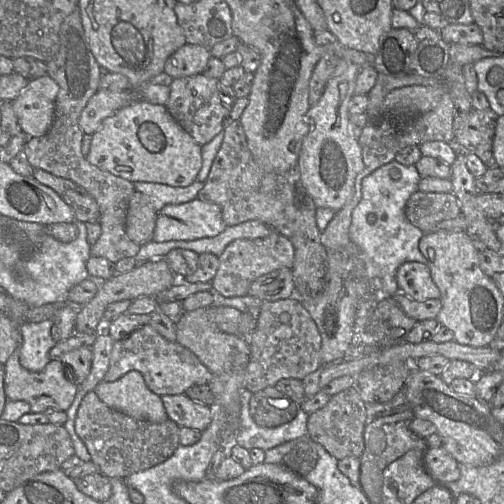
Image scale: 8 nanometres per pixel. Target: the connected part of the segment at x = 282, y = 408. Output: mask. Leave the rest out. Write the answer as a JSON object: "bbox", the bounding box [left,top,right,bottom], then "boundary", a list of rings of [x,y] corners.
{"bbox":[249,387,300,428],"boundary":[[[267,387],[251,395],[249,412],[262,428],[276,428],[292,421],[300,406],[275,387]]]}

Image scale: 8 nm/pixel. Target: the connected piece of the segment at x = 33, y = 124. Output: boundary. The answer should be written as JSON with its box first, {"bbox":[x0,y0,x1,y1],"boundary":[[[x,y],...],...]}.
{"bbox":[12,75,58,138],"boundary":[[[48,75],[28,81],[23,92],[12,101],[23,133],[28,138],[45,135],[55,114],[58,85]]]}

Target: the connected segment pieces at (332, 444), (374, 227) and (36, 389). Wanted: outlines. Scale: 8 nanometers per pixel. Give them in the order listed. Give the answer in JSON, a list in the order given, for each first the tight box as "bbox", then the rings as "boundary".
[{"bbox":[307,387,366,460],"boundary":[[[350,387],[330,397],[321,409],[309,415],[307,435],[320,444],[337,460],[355,456],[361,458],[364,445],[364,428],[366,425],[366,406],[355,387]]]},{"bbox":[349,160,427,297],"boundary":[[[394,160],[362,181],[362,199],[353,210],[349,238],[362,255],[371,288],[377,296],[392,297],[398,291],[396,270],[401,264],[409,261],[427,264],[419,250],[424,232],[411,224],[405,215],[406,203],[418,191],[421,178],[415,165],[404,166]]]},{"bbox":[4,348,77,412],"boundary":[[[17,348],[4,363],[4,392],[9,400],[23,400],[30,405],[31,412],[44,412],[46,410],[66,411],[71,405],[77,387],[74,381],[69,378],[72,376],[68,365],[63,367],[63,363],[56,360],[50,360],[47,365],[38,372],[30,371],[21,366],[19,362],[20,350]]]}]

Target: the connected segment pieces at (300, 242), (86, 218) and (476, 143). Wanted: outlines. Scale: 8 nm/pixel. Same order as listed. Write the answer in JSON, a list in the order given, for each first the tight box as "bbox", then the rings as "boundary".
[{"bbox":[197,120,326,297],"boundary":[[[238,120],[223,129],[224,137],[209,175],[197,199],[216,204],[227,227],[258,220],[285,236],[294,247],[291,271],[297,297],[317,297],[325,288],[326,250],[320,242],[315,221],[316,206],[297,178],[297,168],[289,175],[264,173],[249,151],[244,129]]]},{"bbox":[32,169,99,223],"boundary":[[[34,169],[32,177],[52,188],[73,209],[76,220],[83,223],[97,223],[99,221],[99,206],[96,200],[82,187],[41,169]]]},{"bbox":[454,107,497,168],"boundary":[[[490,107],[482,110],[472,108],[454,132],[458,150],[477,155],[488,168],[497,166],[492,151],[497,118]]]}]

